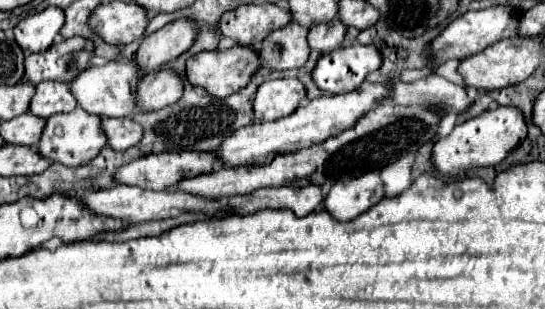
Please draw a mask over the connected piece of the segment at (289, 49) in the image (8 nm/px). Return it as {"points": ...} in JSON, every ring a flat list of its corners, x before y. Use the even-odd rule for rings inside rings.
{"points":[[285,25,283,29,267,35,259,45,255,45,259,53,261,67,267,71,287,71,303,67,309,57,307,45,307,29,301,25]]}

